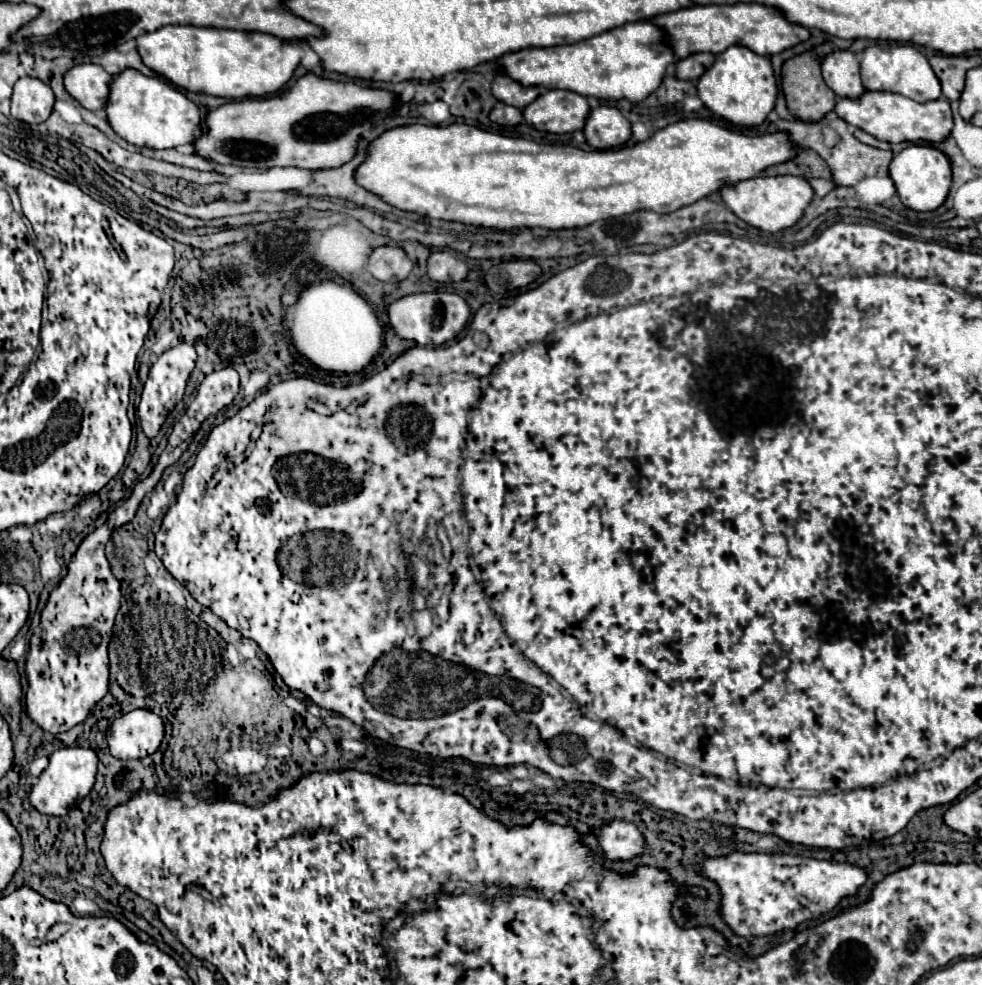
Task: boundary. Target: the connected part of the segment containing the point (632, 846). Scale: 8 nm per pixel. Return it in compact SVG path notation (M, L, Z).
M612 819L598 829L598 843L608 861L630 861L646 853L646 837L626 819Z

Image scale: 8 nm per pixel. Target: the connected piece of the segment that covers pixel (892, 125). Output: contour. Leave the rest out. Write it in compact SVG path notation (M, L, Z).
M866 91L858 99L838 99L834 113L846 123L856 125L862 131L874 135L876 139L888 143L902 143L902 141L940 143L948 137L954 125L948 101L936 99L928 103L918 103L900 93L886 93L886 91Z

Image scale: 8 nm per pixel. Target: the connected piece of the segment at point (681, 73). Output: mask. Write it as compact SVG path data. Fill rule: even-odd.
M694 53L682 61L676 61L676 77L686 81L696 81L712 63L716 55L712 53Z

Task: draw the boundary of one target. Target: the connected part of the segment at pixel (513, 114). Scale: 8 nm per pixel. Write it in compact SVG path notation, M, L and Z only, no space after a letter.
M496 105L490 113L490 121L498 123L498 125L518 125L522 121L522 111L516 109L516 107L510 107L510 105Z

